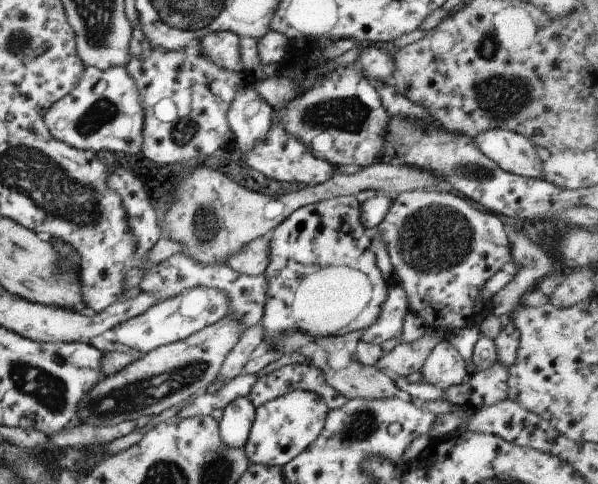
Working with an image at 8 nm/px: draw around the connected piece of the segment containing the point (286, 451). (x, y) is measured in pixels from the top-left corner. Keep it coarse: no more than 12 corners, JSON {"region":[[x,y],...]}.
{"region":[[300,389],[255,409],[250,464],[282,468],[318,438],[328,411]]}

